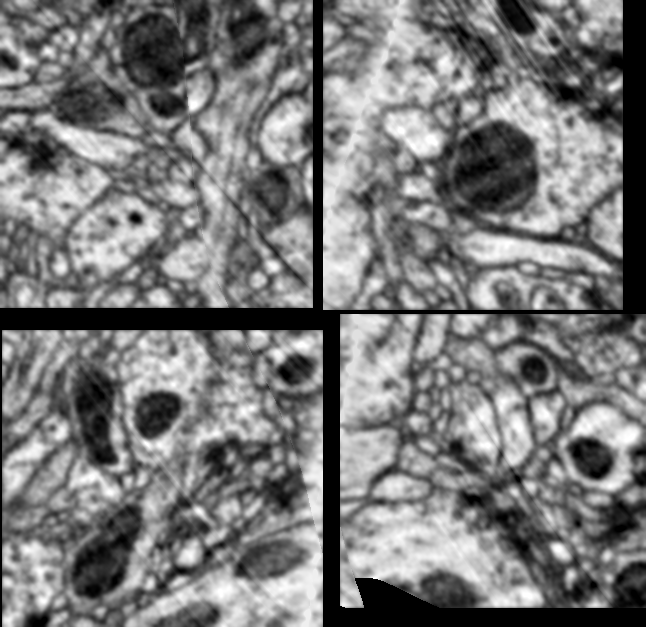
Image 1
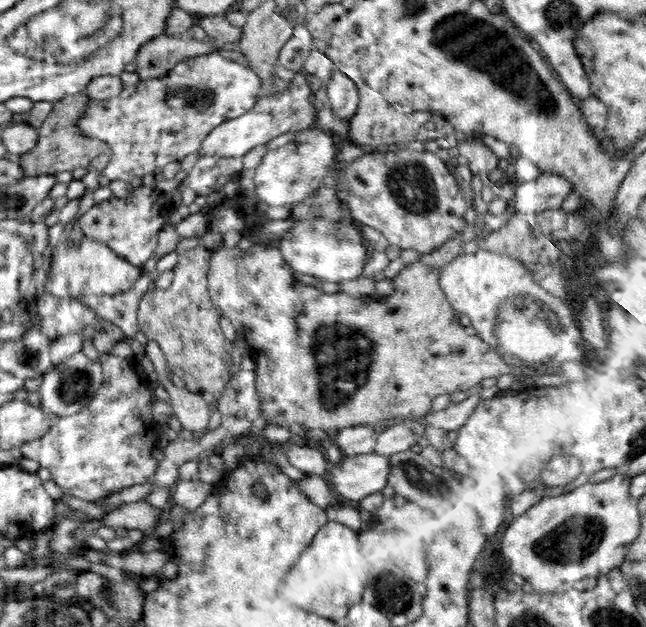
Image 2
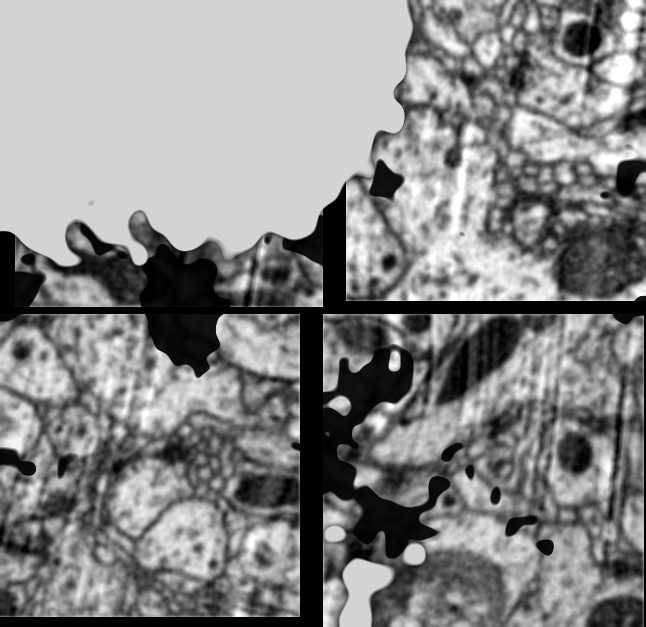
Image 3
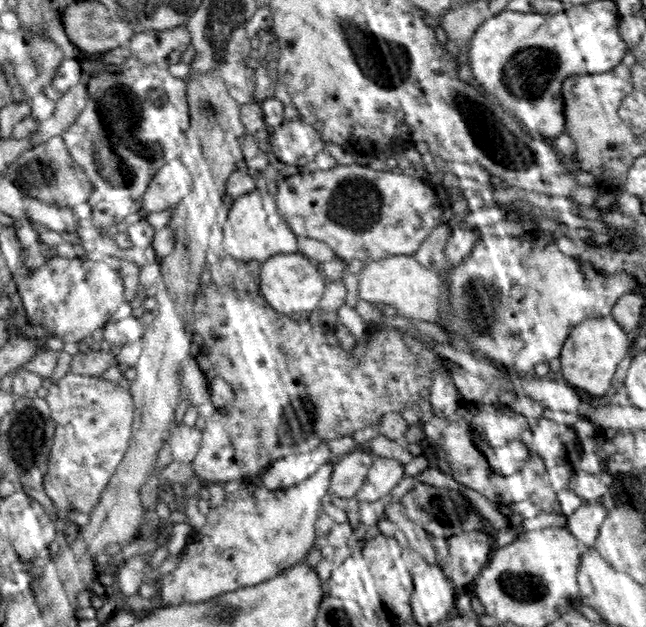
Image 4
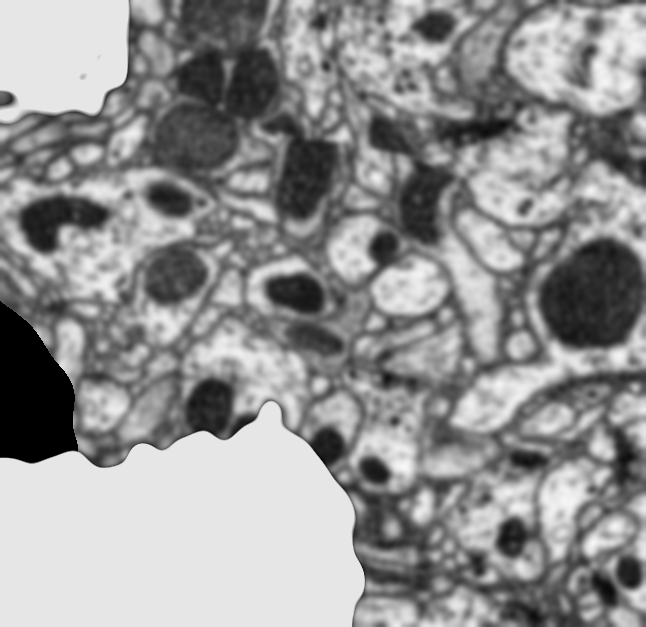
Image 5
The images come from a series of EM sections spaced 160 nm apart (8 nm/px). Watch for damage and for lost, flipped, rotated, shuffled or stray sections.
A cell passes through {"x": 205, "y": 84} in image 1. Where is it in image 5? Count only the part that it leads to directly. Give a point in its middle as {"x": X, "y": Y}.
{"x": 256, "y": 179}

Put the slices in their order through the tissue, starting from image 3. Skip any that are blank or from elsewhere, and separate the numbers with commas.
3, 2, 4, 1, 5

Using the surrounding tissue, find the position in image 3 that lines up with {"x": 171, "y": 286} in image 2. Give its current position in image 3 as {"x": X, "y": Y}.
{"x": 96, "y": 556}

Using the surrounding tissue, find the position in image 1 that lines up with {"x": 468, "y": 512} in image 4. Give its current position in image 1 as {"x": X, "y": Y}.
{"x": 543, "y": 367}

